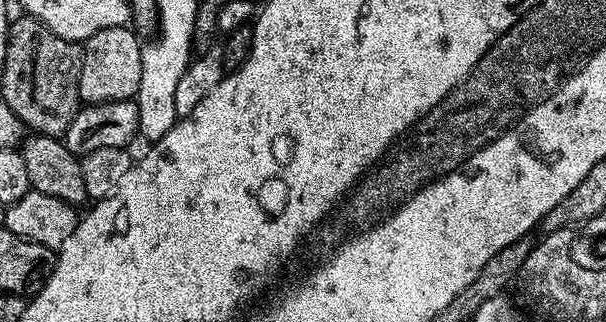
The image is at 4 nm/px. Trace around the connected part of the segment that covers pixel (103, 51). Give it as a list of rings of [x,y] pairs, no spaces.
[[[130,27],[97,30],[82,45],[79,99],[84,105],[130,100],[139,93],[143,44],[134,34]]]

